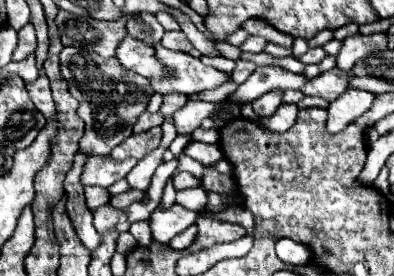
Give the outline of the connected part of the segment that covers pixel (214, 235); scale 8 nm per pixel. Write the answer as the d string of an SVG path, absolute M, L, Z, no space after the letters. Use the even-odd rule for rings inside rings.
M200 214L196 220L198 234L196 234L196 246L212 246L220 242L234 242L244 236L244 228L238 224L222 222L216 218L210 218L206 214Z

